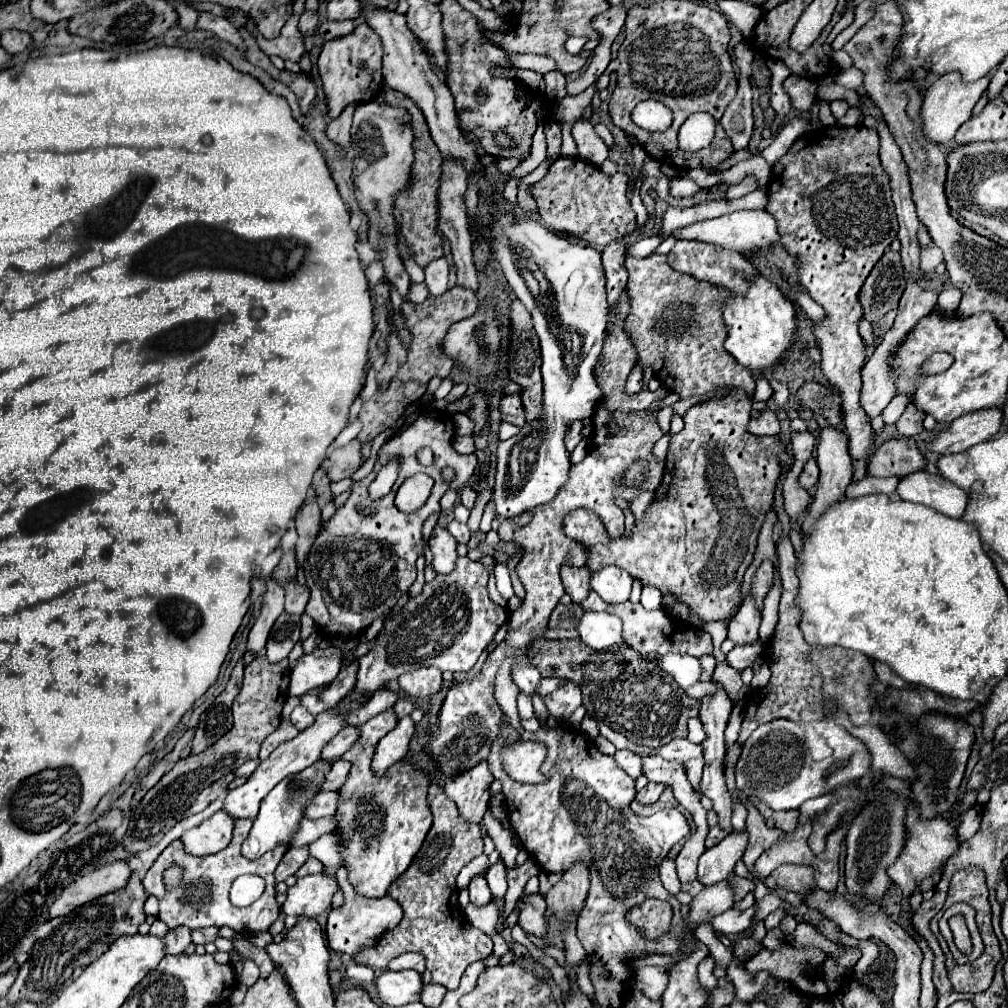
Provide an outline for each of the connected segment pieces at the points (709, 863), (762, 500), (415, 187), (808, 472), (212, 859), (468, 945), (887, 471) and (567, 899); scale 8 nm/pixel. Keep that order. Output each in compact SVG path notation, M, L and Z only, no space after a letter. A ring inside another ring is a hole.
M732 832L728 838L724 838L714 848L708 848L698 862L698 882L702 886L712 886L720 880L730 878L734 872L736 862L742 858L746 850L746 832L736 834Z
M738 388L736 394L730 394L726 398L714 398L706 404L696 404L692 406L686 416L684 416L684 428L678 432L678 434L672 434L670 436L670 444L668 444L668 458L666 458L666 472L664 472L664 478L660 482L660 486L656 488L654 492L654 500L652 504L646 508L644 512L644 520L636 522L630 536L626 538L610 538L608 536L601 519L592 510L586 510L586 508L578 508L574 512L568 512L562 520L562 528L564 528L564 534L576 542L580 542L588 554L588 560L586 560L586 568L594 570L594 568L602 568L606 564L618 564L620 568L628 570L630 576L638 578L640 582L648 582L652 586L656 586L660 592L668 592L668 594L674 594L680 602L688 604L692 608L694 614L698 614L704 622L714 622L714 620L732 620L736 610L740 608L740 602L742 602L742 578L744 578L744 572L746 568L752 564L754 560L754 552L756 552L756 540L758 540L758 534L760 534L760 526L766 518L766 512L770 510L772 502L774 502L774 492L776 492L776 484L780 480L780 476L784 474L784 468L792 464L792 456L788 456L786 452L786 446L782 444L777 436L754 436L754 434L748 434L746 432L746 424L750 420L750 410L752 410L752 400L748 398L748 394Z
M388 86L384 88L384 100L390 106L402 106L412 114L412 128L416 134L416 142L414 142L416 160L414 160L414 168L412 168L412 176L410 176L410 186L406 192L402 192L402 196L398 196L396 208L402 216L402 236L408 246L408 256L414 258L414 262L424 268L428 262L438 260L442 256L440 234L438 234L438 188L440 188L440 174L442 174L442 156L438 156L438 148L432 142L424 114L414 104L414 100L410 100L402 92L388 88Z
M810 458L804 464L804 470L802 470L798 482L802 484L802 488L812 488L818 482L818 466L816 466L816 460L814 458Z
M250 818L236 820L232 842L224 850L220 850L216 854L210 854L210 856L186 856L186 852L182 852L180 840L176 840L174 844L170 844L158 856L158 860L154 862L154 866L146 872L142 884L144 884L144 888L146 888L148 894L154 894L158 898L158 902L160 902L160 914L158 914L158 918L162 922L166 922L170 930L178 928L178 926L186 926L190 930L206 928L206 926L218 926L218 928L220 926L230 926L236 932L250 932L250 934L254 934L254 932L268 930L272 926L272 922L280 914L280 906L274 900L274 896L276 896L274 870L276 870L280 858L284 856L286 848L278 846L278 848L266 852L264 856L260 856L256 860L246 860L240 854L240 846L242 846L244 838L248 836L250 826L252 826ZM172 866L178 866L182 870L182 884L178 888L174 888L174 890L168 890L164 886L164 870L172 868ZM240 874L256 874L256 876L262 876L266 880L264 894L254 904L250 904L246 908L236 908L236 906L230 904L230 900L226 900L226 902L222 900L222 884L224 884L224 888L228 886L228 890L226 890L226 898L228 898L230 886L232 886L232 882Z
M432 780L430 782L430 788L428 788L428 800L430 800L430 808L432 808L432 814L434 814L434 824L422 844L422 848L418 850L418 856L412 860L410 868L398 876L398 880L394 880L388 888L388 896L394 898L402 910L404 910L404 916L400 920L400 924L386 932L374 946L370 948L362 948L358 950L352 958L358 962L358 964L366 964L370 968L376 968L376 970L386 970L388 962L392 958L396 958L398 954L404 954L404 952L418 952L426 958L426 972L424 972L424 982L426 984L442 984L446 990L456 990L458 984L460 984L460 978L464 974L464 970L476 962L476 960L482 960L486 958L488 954L492 954L492 940L490 936L486 936L482 930L470 926L466 922L466 916L462 914L462 910L458 908L458 888L456 888L456 876L458 876L458 870L462 870L472 858L480 856L484 852L484 842L482 842L482 828L478 824L470 824L466 820L462 820L462 816L458 814L458 808L456 804L444 794L444 790Z
M892 438L878 446L868 456L868 476L886 478L886 476L906 476L910 472L922 470L924 458L912 438Z
M574 862L562 876L562 880L546 894L546 920L550 926L548 936L544 938L546 944L554 944L556 948L564 950L562 944L562 926L566 912L580 912L586 900L590 886L590 868L588 864Z

